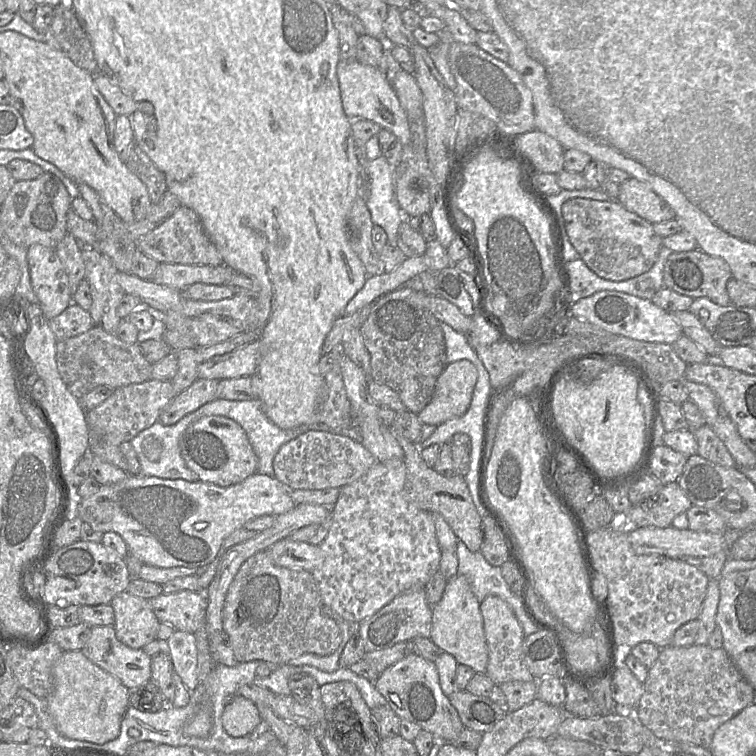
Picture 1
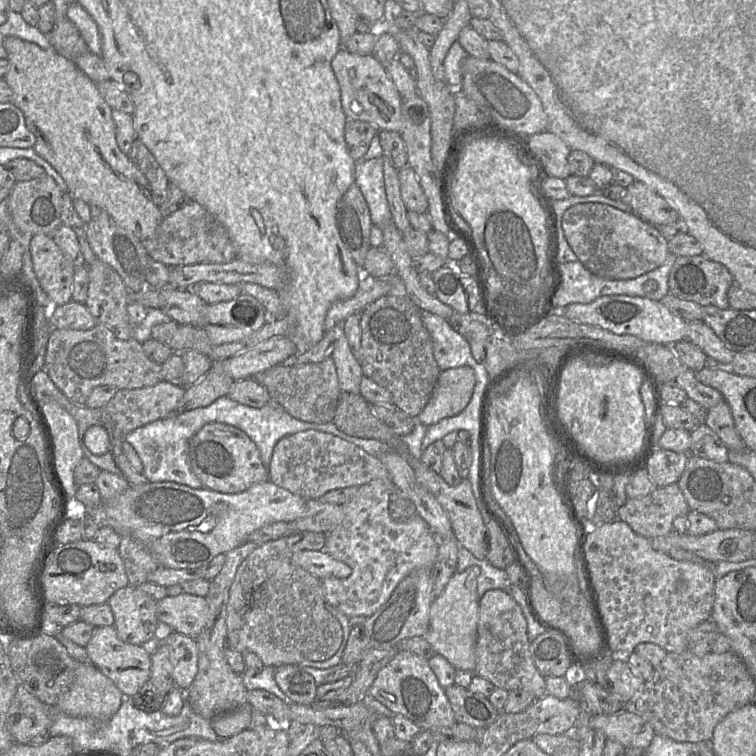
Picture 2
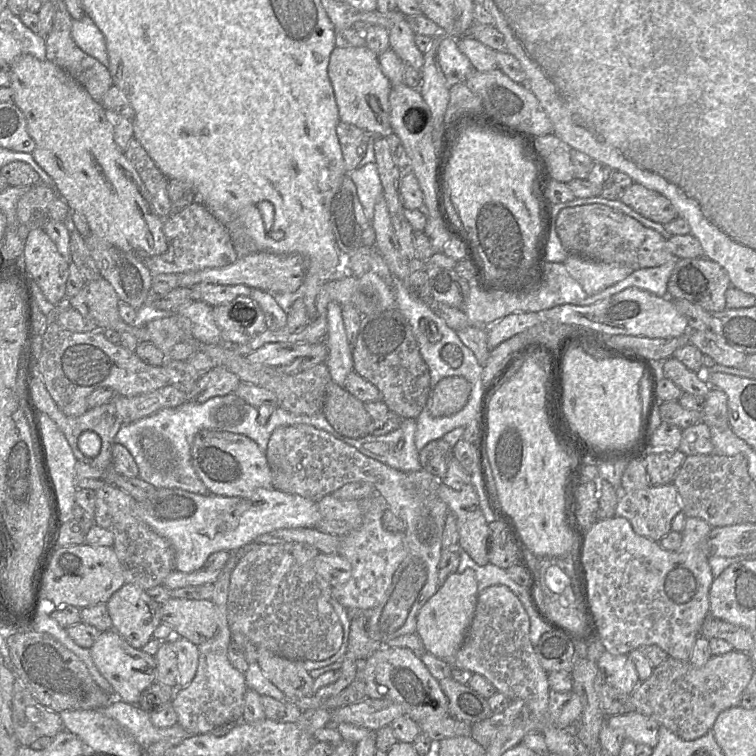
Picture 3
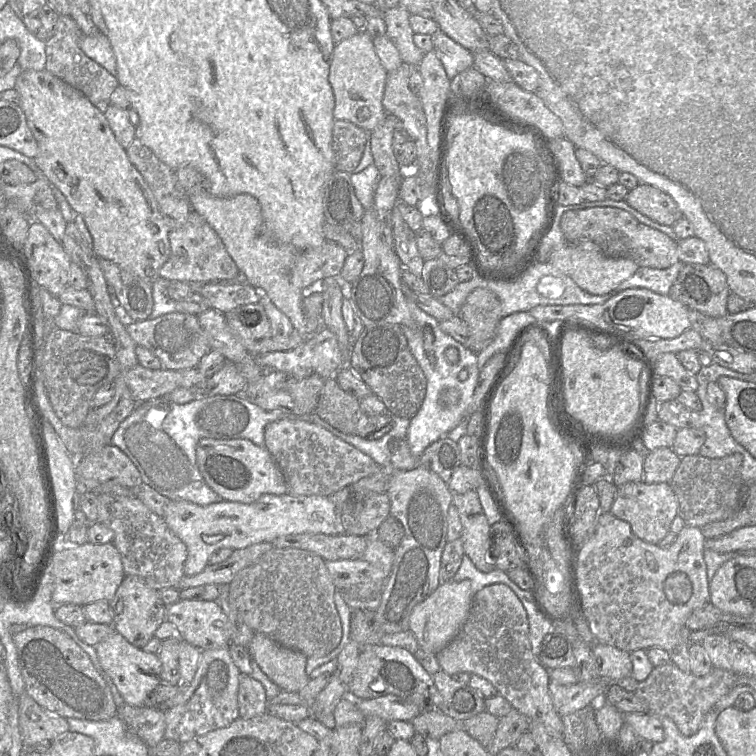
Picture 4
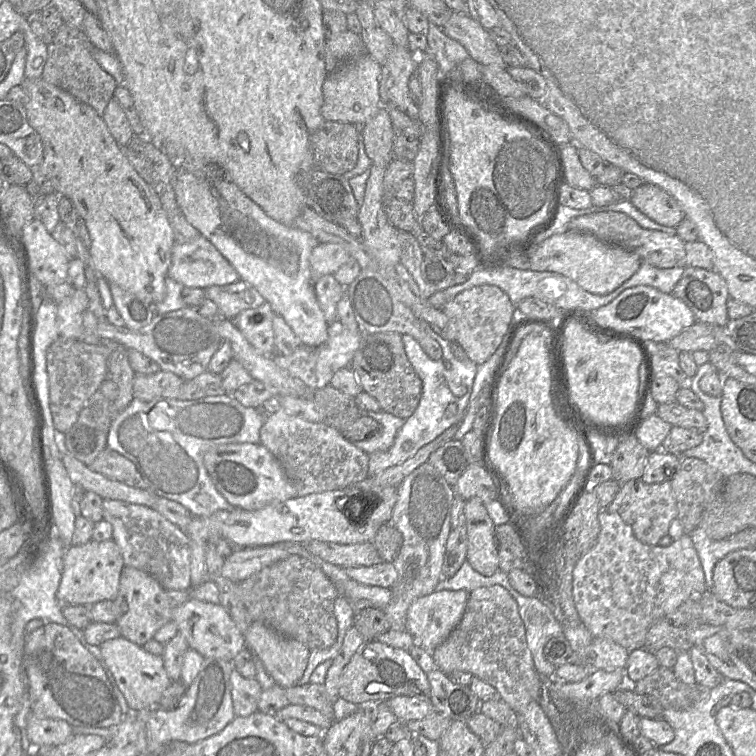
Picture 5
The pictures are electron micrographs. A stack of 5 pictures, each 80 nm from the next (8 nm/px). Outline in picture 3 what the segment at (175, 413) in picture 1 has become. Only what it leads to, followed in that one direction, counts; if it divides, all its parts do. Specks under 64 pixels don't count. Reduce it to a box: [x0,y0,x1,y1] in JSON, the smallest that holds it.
[186,366,240,403]

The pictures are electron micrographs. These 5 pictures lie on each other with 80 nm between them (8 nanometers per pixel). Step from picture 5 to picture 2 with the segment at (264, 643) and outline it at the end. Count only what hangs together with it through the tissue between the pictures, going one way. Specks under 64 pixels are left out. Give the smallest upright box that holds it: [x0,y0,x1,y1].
[274,664,317,706]

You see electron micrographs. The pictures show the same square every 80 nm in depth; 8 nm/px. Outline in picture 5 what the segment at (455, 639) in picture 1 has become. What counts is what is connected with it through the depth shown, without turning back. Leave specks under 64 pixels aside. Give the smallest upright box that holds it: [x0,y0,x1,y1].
[406,590,469,654]

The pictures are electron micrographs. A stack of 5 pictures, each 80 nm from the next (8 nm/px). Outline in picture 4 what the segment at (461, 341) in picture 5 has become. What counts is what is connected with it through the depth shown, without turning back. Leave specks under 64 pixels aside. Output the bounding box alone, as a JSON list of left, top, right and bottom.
[456,288,502,354]

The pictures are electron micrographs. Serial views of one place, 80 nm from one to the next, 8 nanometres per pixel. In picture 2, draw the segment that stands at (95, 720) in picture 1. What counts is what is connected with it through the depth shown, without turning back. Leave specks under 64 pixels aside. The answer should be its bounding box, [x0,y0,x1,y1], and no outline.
[53,663,125,719]

